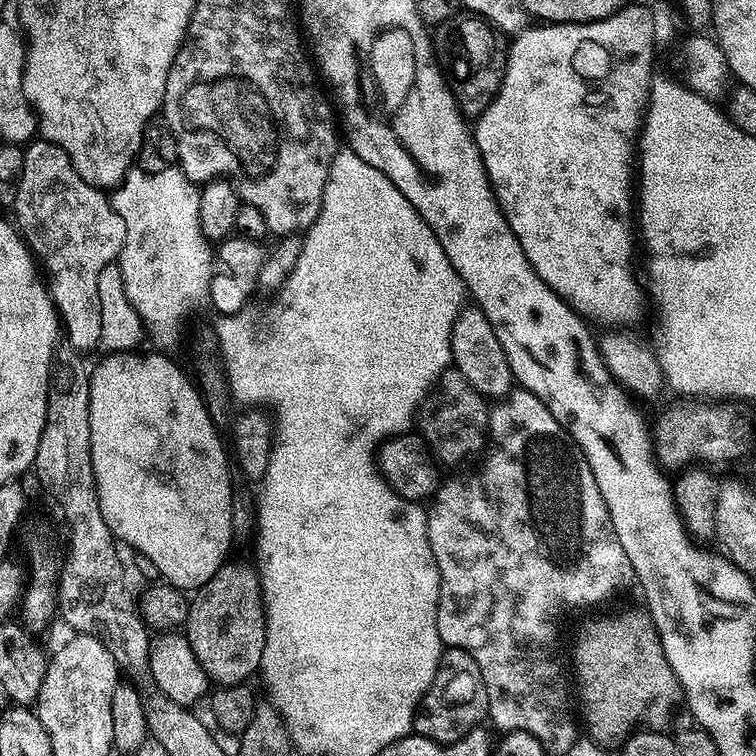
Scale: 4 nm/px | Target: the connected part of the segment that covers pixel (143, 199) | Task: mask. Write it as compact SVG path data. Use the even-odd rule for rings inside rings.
M133 166L128 169L123 180L111 189L110 199L122 222L126 222L126 242L118 257L125 292L140 315L147 335L160 336L160 324L172 324L172 316L176 316L176 304L192 300L192 292L208 292L204 288L204 280L212 280L214 248L202 234L198 218L200 188L185 178L176 166L161 172L144 172L139 166Z

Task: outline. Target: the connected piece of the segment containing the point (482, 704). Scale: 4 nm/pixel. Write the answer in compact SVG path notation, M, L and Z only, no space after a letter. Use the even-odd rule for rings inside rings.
M448 648L440 657L434 682L416 709L415 735L439 744L453 744L472 728L481 727L487 714L488 695L482 682L482 670L478 670L478 662L474 662L466 650Z

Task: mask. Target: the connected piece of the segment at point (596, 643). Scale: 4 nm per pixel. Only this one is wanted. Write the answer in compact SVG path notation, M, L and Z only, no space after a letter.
M643 607L640 608L624 608L609 616L592 616L589 620L582 621L576 632L576 641L572 644L572 660L576 663L574 700L578 705L583 731L584 728L588 731L585 732L587 739L609 750L619 749L633 731L641 726L654 732L668 732L673 727L682 704L682 689L662 650L652 614Z

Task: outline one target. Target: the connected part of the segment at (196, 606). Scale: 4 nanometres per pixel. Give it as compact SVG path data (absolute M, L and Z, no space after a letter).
M225 562L212 577L191 593L188 601L188 617L182 629L187 636L194 654L200 659L201 666L209 681L216 686L243 684L261 671L260 663L266 639L266 618L264 617L264 592L260 589L260 573L251 563L232 564Z

